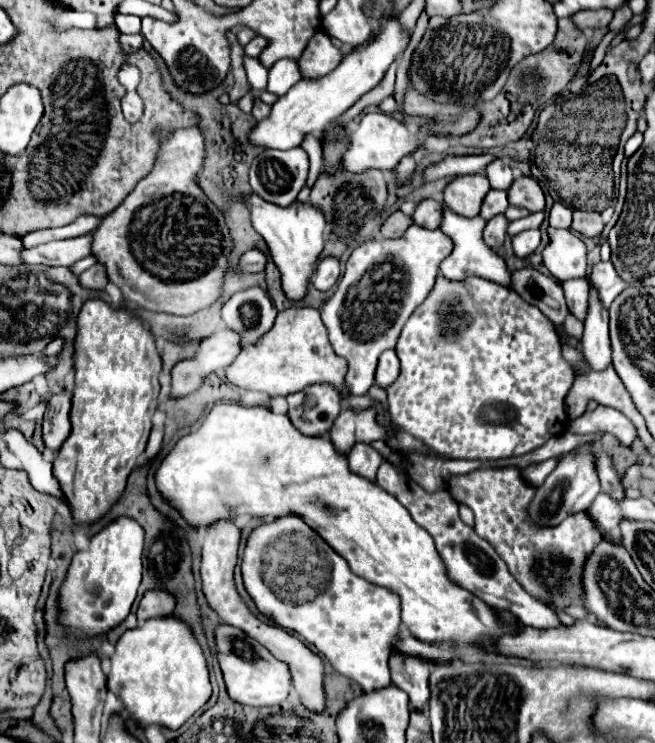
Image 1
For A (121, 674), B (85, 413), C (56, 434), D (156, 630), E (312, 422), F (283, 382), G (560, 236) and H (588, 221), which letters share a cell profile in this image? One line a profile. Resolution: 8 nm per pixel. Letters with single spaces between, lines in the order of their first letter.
A D
B
C
E
F
G
H

